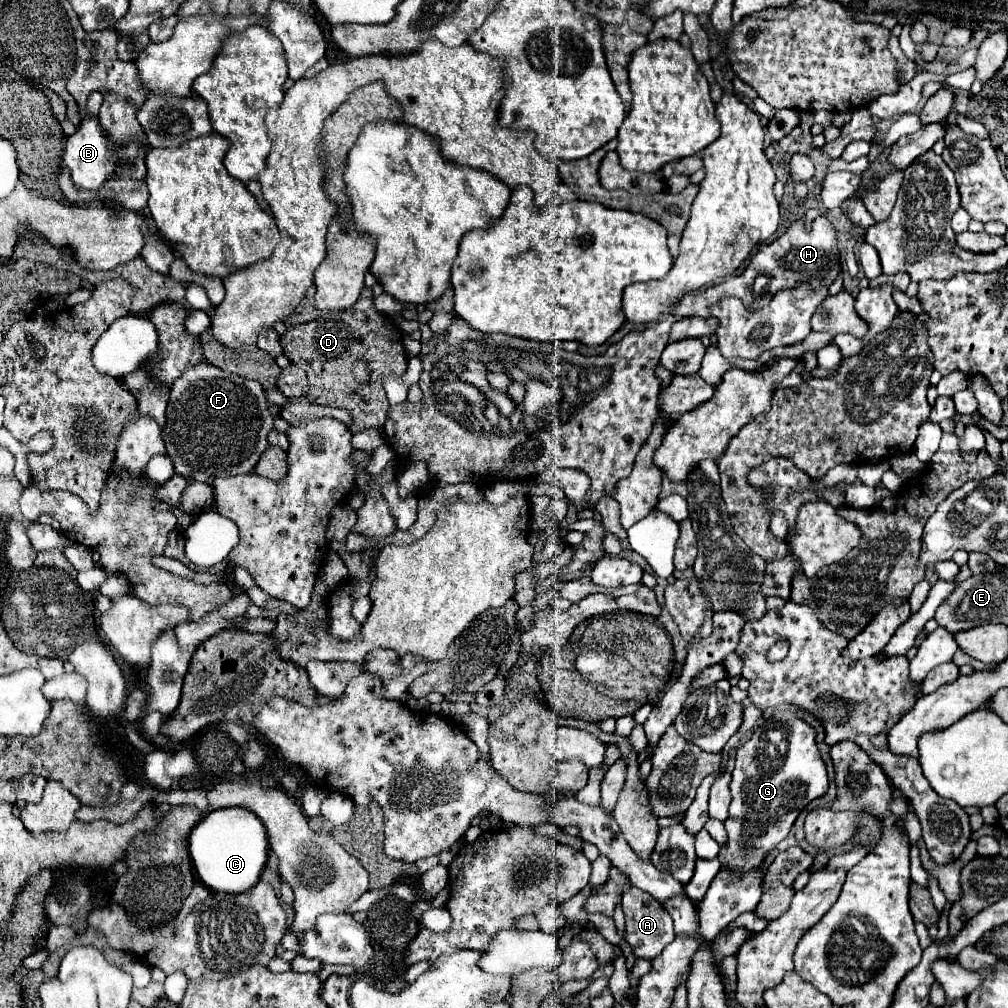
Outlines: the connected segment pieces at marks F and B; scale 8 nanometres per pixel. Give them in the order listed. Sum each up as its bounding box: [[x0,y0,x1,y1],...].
[[162,363,274,485],[62,117,136,191]]

